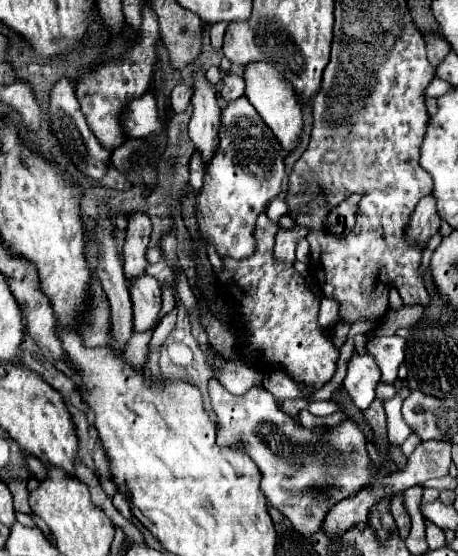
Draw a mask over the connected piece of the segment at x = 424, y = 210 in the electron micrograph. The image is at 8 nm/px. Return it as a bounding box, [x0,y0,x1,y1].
[406,193,440,241]

